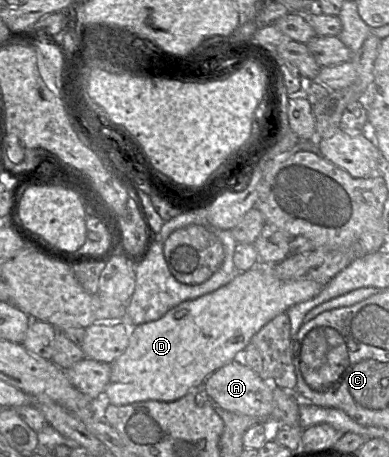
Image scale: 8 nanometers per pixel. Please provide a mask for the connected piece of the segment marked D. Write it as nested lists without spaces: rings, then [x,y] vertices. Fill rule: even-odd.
[[[256,265],[253,269],[245,272],[239,272],[238,275],[228,284],[220,287],[214,292],[208,293],[196,299],[187,300],[169,310],[163,317],[158,320],[143,323],[137,326],[130,326],[129,345],[125,352],[118,357],[111,365],[111,376],[106,386],[103,400],[116,406],[132,404],[134,402],[143,402],[148,400],[172,402],[185,396],[191,389],[202,387],[205,380],[214,372],[241,357],[243,351],[251,342],[252,337],[268,322],[281,313],[298,303],[305,302],[317,296],[325,285],[312,280],[290,281],[282,280],[273,273],[273,265]]]

